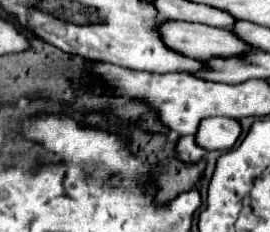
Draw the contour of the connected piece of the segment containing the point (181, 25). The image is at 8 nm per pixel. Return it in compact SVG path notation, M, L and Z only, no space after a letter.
M161 21L157 25L159 37L175 53L193 59L211 59L217 55L239 55L247 51L229 29L217 29L201 23L187 21Z

